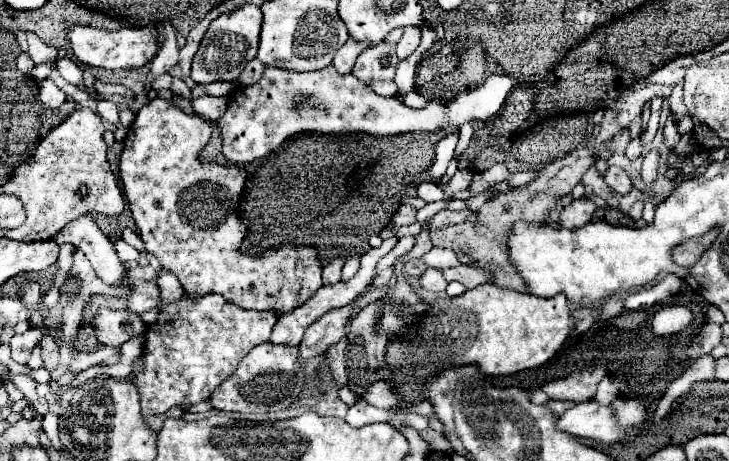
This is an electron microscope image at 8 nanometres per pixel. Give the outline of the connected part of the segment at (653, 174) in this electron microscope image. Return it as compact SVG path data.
M649 150L645 160L643 160L643 180L645 180L647 186L651 186L657 180L659 160L661 160L661 154L657 150Z

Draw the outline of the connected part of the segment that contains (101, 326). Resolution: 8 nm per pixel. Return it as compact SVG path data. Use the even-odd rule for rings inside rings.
M103 310L95 318L95 336L105 346L121 346L145 332L143 320L129 310Z

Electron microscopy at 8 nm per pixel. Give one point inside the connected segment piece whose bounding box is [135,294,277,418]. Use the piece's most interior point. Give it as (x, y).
(195, 346)

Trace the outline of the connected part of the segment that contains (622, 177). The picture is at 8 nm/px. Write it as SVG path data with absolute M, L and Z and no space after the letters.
M609 166L607 172L603 174L603 180L617 194L629 194L629 190L631 190L631 180L625 174L625 170L619 166Z

